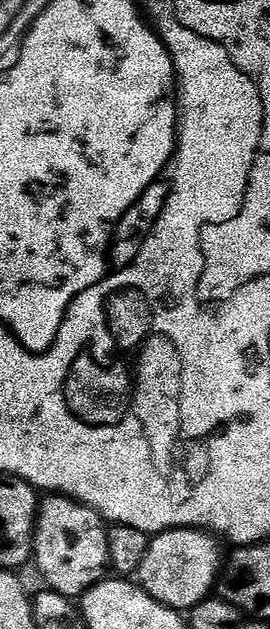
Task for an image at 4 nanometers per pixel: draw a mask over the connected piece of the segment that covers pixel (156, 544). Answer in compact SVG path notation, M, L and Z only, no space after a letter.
M168 529L165 533L158 533L150 540L147 555L143 558L143 567L139 574L139 584L152 595L172 609L188 611L193 609L200 601L214 592L215 586L221 576L223 552L219 546L218 538L203 529Z

